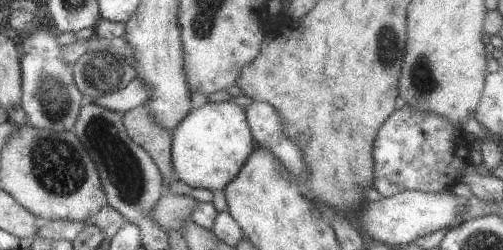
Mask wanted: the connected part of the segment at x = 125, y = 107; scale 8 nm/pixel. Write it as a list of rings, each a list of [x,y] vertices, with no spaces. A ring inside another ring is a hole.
[[[139,77],[133,78],[126,86],[123,86],[123,89],[115,90],[115,93],[106,93],[101,97],[85,97],[86,102],[97,103],[103,109],[112,112],[126,112],[131,108],[143,106],[147,103],[147,99],[149,99],[149,89]]]

